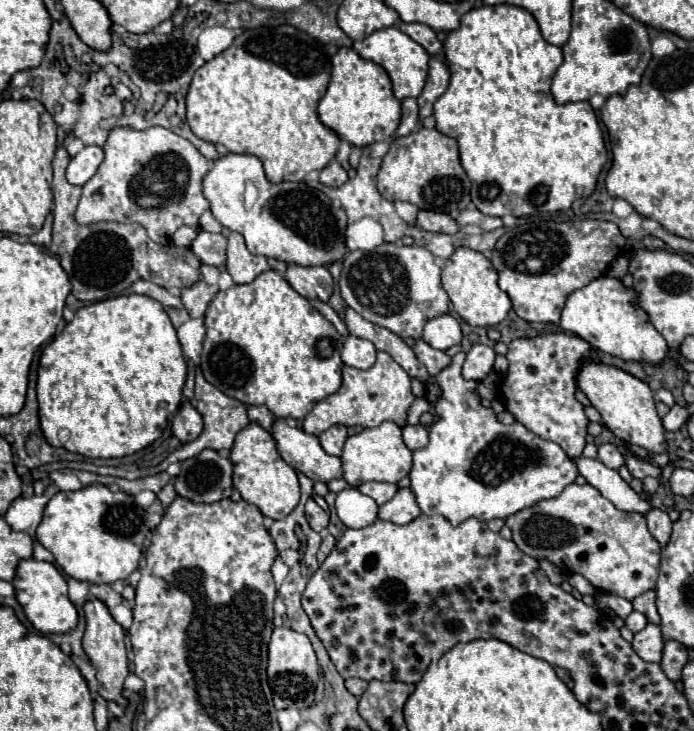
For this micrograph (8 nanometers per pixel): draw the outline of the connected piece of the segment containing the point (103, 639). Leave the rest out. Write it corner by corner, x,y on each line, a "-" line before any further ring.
89,599
83,607
87,617
87,629
83,637
83,649
91,661
91,665
97,669
97,681
99,681
99,695
107,701
115,701
117,705
125,707
127,699
121,695
123,681
129,675
127,665
127,647
125,647
125,631
123,627
111,617
107,605
99,599

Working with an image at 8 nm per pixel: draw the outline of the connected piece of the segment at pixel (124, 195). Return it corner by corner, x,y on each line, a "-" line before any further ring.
115,127
103,151
103,163
83,185
75,211
77,223
139,223
145,227
147,237
161,245
169,243
179,227
197,227
201,213
209,209
203,195
203,175
209,171
209,161
187,139
165,127
149,127
145,131

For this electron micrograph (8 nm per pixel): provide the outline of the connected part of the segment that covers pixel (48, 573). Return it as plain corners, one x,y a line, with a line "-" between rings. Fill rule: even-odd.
37,559
21,561
17,567
13,585
15,585
17,601
21,603
27,619
31,621
31,625
37,631
51,635
51,633
67,633
77,627
77,609
69,601
67,581
53,563
45,563
45,561
37,561

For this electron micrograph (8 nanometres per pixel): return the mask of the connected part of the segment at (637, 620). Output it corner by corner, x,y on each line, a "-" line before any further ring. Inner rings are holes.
633,611
633,613
625,619
625,627
631,629
633,633
641,631
645,625
647,625
647,617
645,617
643,613
639,613
639,611

